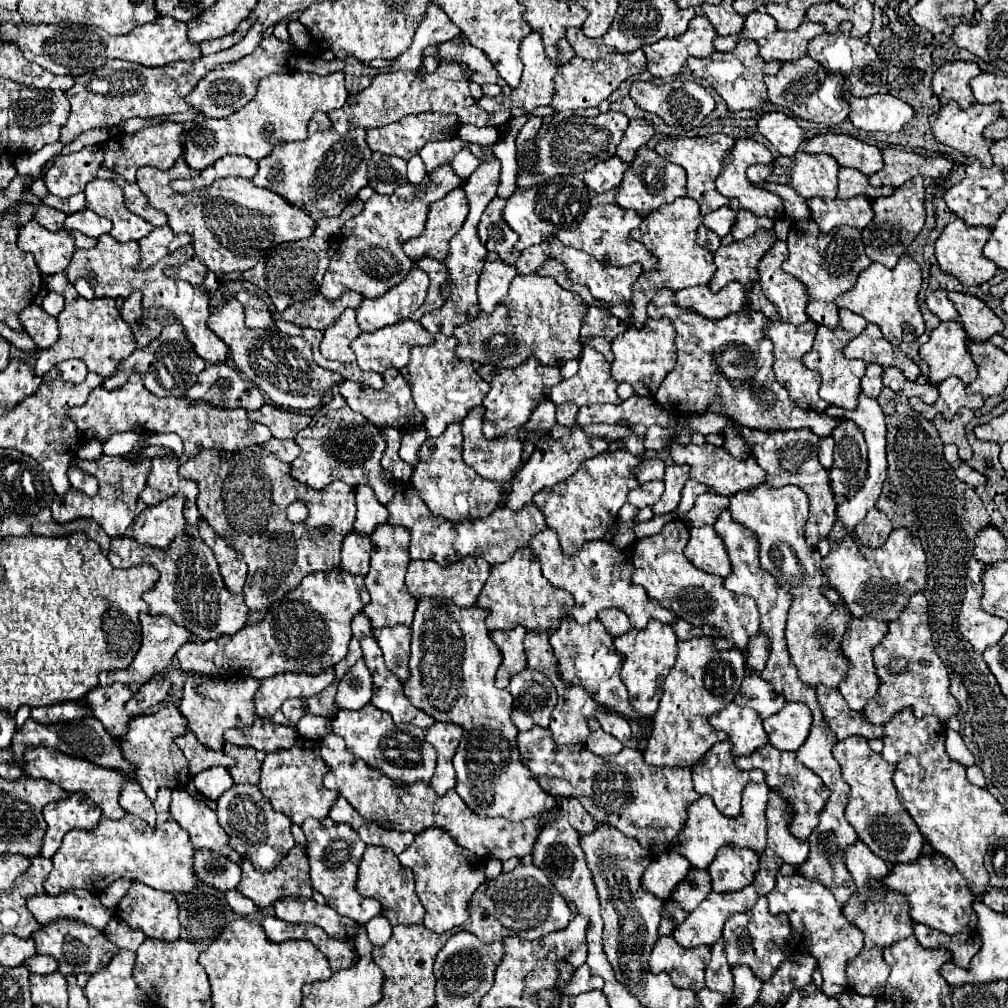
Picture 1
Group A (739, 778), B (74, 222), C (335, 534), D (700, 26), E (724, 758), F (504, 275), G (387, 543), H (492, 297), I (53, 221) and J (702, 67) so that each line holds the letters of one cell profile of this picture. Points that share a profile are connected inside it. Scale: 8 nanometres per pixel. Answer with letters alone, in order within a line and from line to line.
A E
B
C
D
F H
G
I
J

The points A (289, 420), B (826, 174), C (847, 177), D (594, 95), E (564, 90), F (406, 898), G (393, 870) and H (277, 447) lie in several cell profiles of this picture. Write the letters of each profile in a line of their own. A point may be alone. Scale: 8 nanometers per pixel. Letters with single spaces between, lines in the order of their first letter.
A
B
C
D E
F G
H

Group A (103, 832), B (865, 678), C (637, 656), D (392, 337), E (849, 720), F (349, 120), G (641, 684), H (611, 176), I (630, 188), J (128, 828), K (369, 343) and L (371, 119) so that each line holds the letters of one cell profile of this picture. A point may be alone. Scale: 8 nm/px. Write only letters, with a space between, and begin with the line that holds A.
A J
B
C G
D K
E
F L
H
I

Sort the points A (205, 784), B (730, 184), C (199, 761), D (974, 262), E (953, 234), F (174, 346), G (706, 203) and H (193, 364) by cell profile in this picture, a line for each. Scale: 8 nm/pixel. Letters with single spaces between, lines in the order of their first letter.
A
B
C
D E
F H
G

